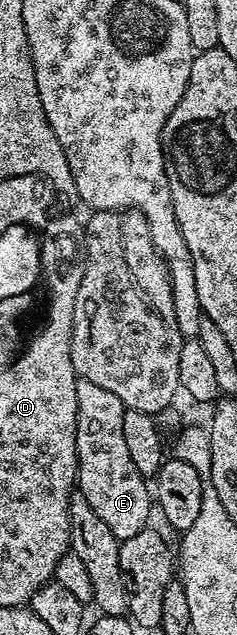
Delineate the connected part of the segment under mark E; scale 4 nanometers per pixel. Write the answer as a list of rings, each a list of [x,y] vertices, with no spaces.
[[[78,379],[77,397],[79,398],[79,414],[77,415],[77,433],[75,434],[75,450],[77,451],[77,483],[76,491],[87,498],[91,510],[111,526],[111,534],[115,534],[118,542],[127,538],[135,538],[150,523],[151,488],[146,477],[135,470],[135,462],[131,462],[131,453],[127,451],[127,441],[123,438],[123,414],[126,406],[111,394],[111,390],[103,390],[103,386],[95,386],[95,382]]]

